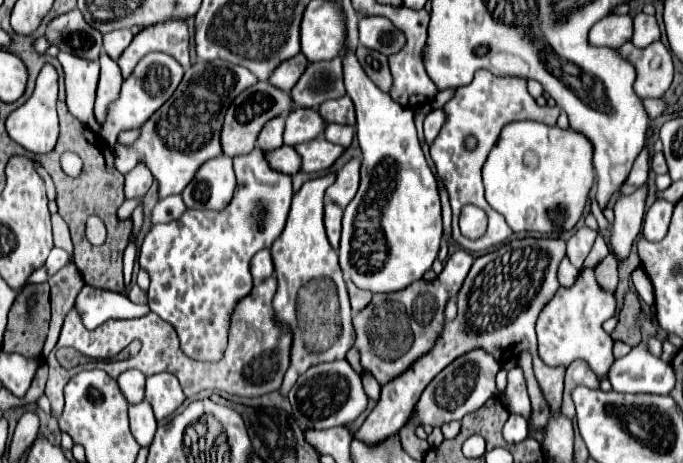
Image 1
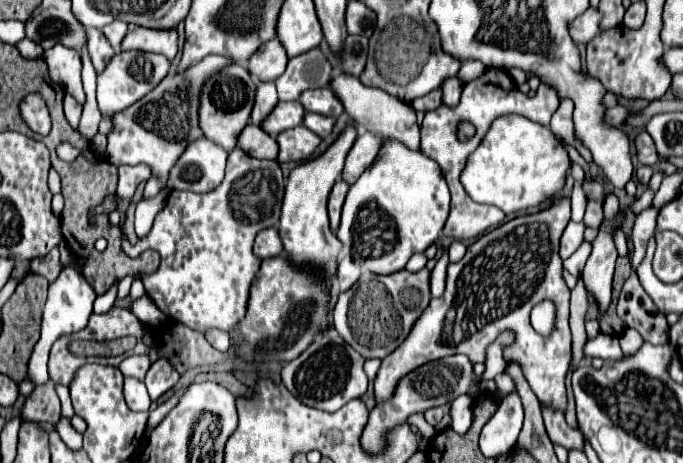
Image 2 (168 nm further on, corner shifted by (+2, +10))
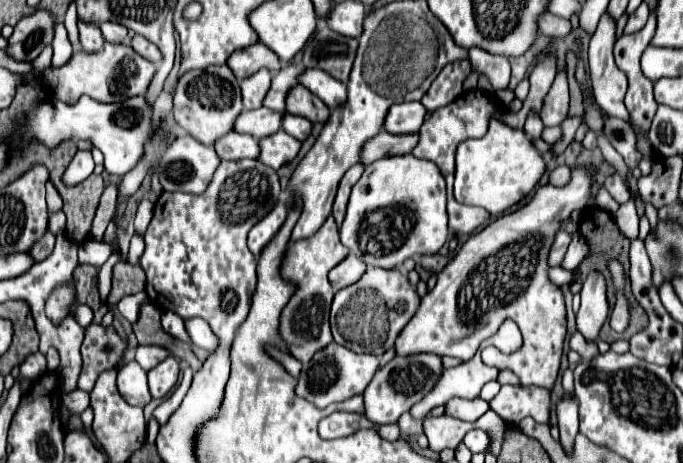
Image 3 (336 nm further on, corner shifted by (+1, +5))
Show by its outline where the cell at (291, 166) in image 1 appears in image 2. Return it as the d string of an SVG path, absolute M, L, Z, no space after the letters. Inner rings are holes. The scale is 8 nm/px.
M246 125L246 129L242 129L238 135L238 147L256 159L276 159L278 155L276 139L256 125Z

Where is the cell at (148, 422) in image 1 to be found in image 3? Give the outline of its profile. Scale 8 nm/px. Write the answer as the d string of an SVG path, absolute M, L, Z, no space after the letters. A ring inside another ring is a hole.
M125 362L119 368L117 388L131 406L145 406L151 402L151 394L147 388L147 372L137 362Z

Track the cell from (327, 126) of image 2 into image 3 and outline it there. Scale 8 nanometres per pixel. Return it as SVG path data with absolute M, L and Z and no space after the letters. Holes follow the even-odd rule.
M285 114L285 118L283 118L283 130L289 132L289 134L293 134L295 138L307 140L309 134L311 134L311 130L313 130L313 124L307 118Z

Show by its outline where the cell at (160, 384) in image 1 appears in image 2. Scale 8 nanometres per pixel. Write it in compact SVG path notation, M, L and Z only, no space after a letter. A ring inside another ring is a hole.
M160 357L158 361L152 363L150 371L146 373L146 387L148 387L148 393L150 393L150 399L156 401L162 393L166 393L168 389L172 389L176 383L178 383L180 375L178 371L170 365L170 361L166 361L164 357Z

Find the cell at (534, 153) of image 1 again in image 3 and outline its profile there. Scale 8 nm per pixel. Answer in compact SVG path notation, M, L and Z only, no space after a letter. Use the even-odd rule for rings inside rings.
M489 122L489 132L483 138L467 140L457 148L455 198L461 204L481 206L493 216L499 216L531 194L543 174L547 174L547 162L525 130L513 130L501 122Z

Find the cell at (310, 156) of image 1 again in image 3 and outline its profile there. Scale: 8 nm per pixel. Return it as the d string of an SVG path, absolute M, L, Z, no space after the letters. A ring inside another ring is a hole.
M279 130L279 134L259 140L259 146L261 146L259 160L271 166L273 170L279 170L283 164L289 164L301 150L301 142L287 134L285 130Z

